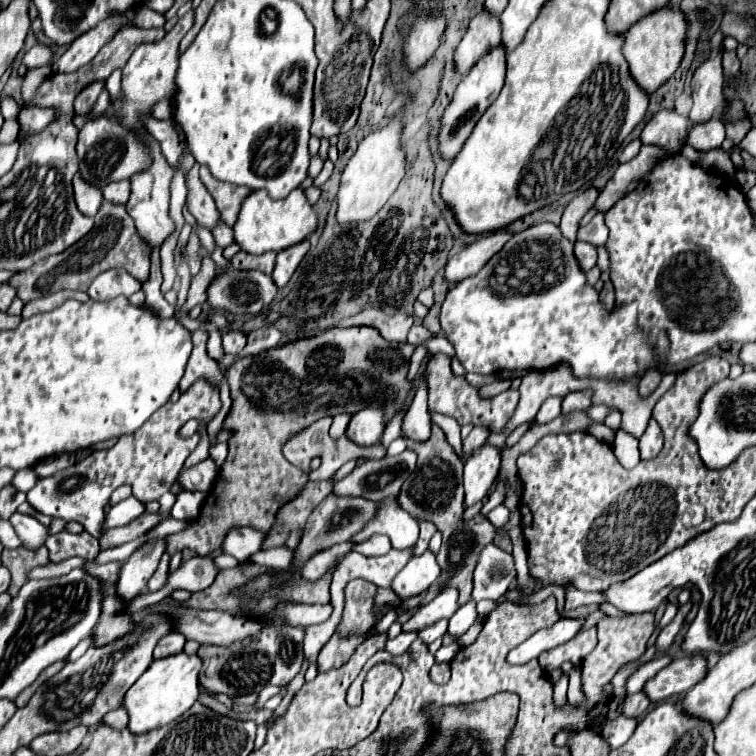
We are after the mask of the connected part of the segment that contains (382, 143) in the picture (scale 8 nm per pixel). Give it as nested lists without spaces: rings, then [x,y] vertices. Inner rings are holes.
[[[391,120],[383,130],[365,136],[357,152],[347,162],[337,192],[337,222],[359,224],[371,220],[397,190],[405,174],[405,152],[401,150],[401,120]]]

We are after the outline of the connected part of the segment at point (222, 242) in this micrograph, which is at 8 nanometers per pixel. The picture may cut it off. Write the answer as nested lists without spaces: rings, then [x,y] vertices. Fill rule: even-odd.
[[[219,220],[219,222],[211,228],[211,232],[213,232],[215,242],[217,242],[221,248],[225,248],[227,244],[231,244],[231,242],[233,242],[233,230],[231,230],[231,228],[227,228],[223,220]]]

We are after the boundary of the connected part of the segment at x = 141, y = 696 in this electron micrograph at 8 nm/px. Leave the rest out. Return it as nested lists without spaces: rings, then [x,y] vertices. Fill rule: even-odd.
[[[185,652],[161,660],[153,660],[151,668],[147,668],[147,672],[143,672],[143,676],[125,694],[123,708],[127,708],[129,714],[127,728],[133,734],[145,734],[149,730],[173,722],[177,716],[187,712],[199,696],[199,688],[197,688],[199,668],[201,668],[201,658],[187,656]]]

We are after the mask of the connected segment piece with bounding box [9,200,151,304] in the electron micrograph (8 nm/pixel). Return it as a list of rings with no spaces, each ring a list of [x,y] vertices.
[[[103,200],[99,212],[95,214],[95,228],[83,236],[77,244],[67,248],[65,252],[47,256],[39,260],[39,264],[29,270],[17,272],[11,276],[9,284],[17,290],[17,296],[27,304],[29,300],[59,292],[59,290],[81,290],[87,292],[91,280],[109,268],[125,268],[131,276],[145,282],[149,278],[149,256],[151,248],[135,236],[135,224],[131,224],[131,216],[125,204],[111,204],[111,200]]]

